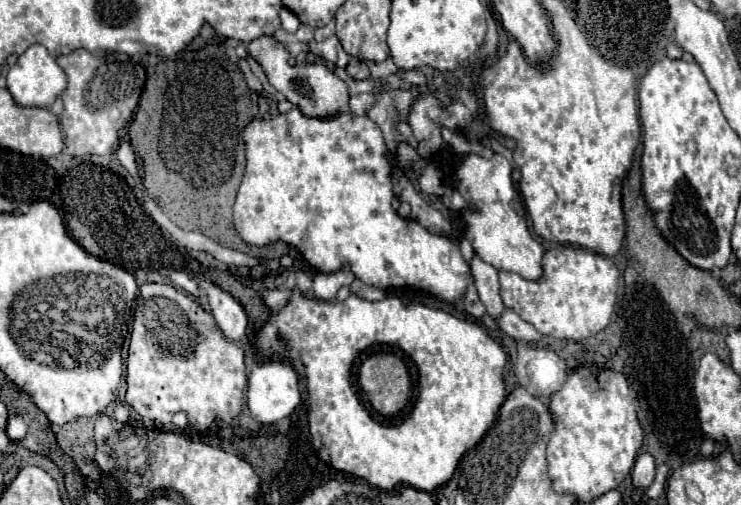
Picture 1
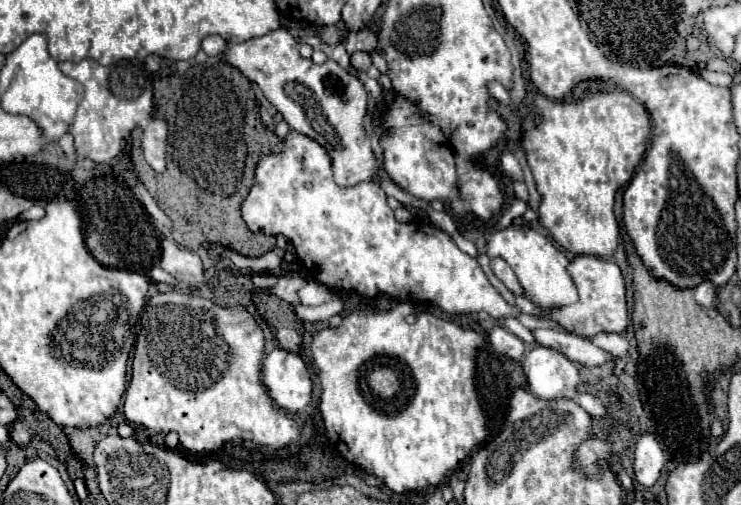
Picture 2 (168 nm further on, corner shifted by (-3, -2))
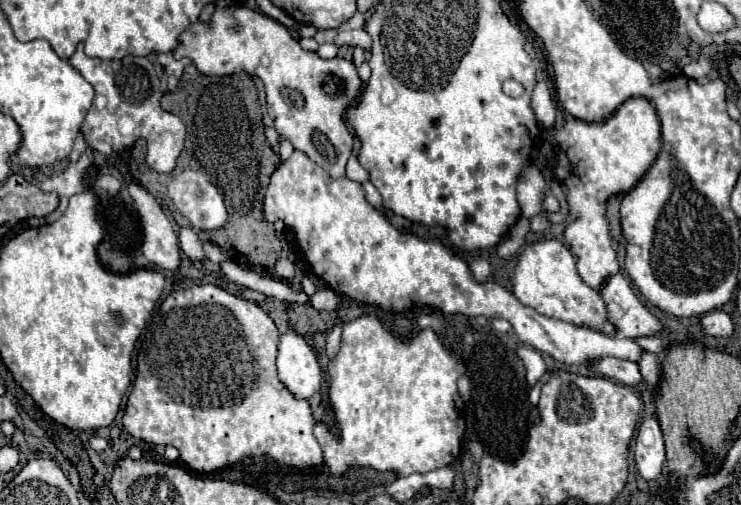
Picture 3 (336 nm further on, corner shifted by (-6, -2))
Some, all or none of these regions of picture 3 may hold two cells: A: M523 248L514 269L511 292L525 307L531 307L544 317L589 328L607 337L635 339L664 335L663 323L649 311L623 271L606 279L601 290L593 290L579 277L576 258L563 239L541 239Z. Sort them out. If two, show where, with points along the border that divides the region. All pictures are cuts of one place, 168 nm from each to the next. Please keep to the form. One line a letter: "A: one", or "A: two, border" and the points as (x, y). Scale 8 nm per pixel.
A: two, border (598, 290), (597, 292), (604, 302), (607, 317), (615, 327), (616, 335)

